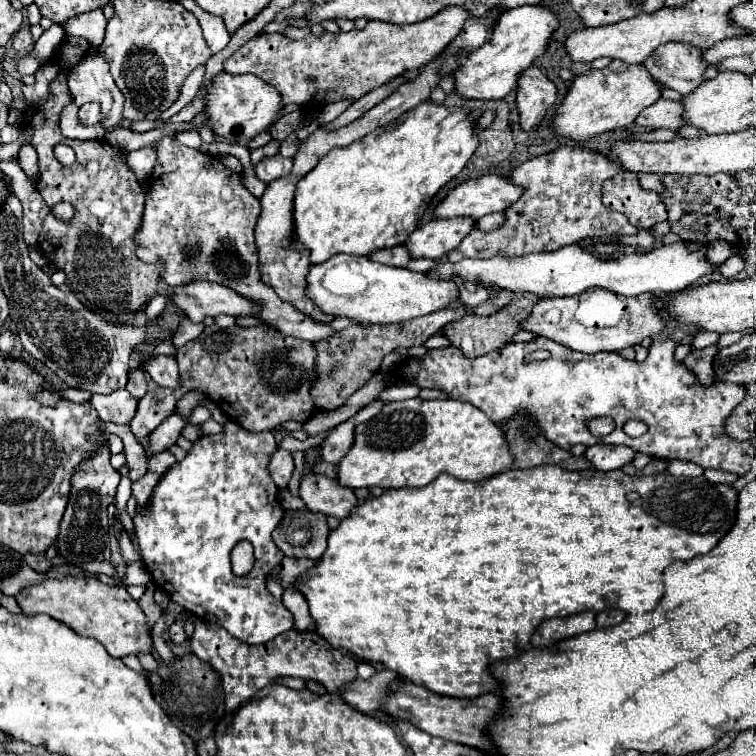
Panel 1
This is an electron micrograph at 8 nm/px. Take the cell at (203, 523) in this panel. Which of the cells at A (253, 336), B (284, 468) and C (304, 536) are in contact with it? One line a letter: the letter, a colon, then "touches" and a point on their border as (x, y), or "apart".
A: touches (247, 430)
B: touches (269, 470)
C: touches (273, 538)

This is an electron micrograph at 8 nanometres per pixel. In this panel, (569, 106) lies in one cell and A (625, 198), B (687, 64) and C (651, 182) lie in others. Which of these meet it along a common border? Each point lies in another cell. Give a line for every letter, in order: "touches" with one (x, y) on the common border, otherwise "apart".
A: apart
B: touches (650, 73)
C: apart

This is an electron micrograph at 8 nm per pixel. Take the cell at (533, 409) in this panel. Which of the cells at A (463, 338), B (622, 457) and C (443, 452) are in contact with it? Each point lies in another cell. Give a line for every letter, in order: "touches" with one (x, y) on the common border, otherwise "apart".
A: touches (479, 355)
B: touches (616, 444)
C: touches (475, 407)

